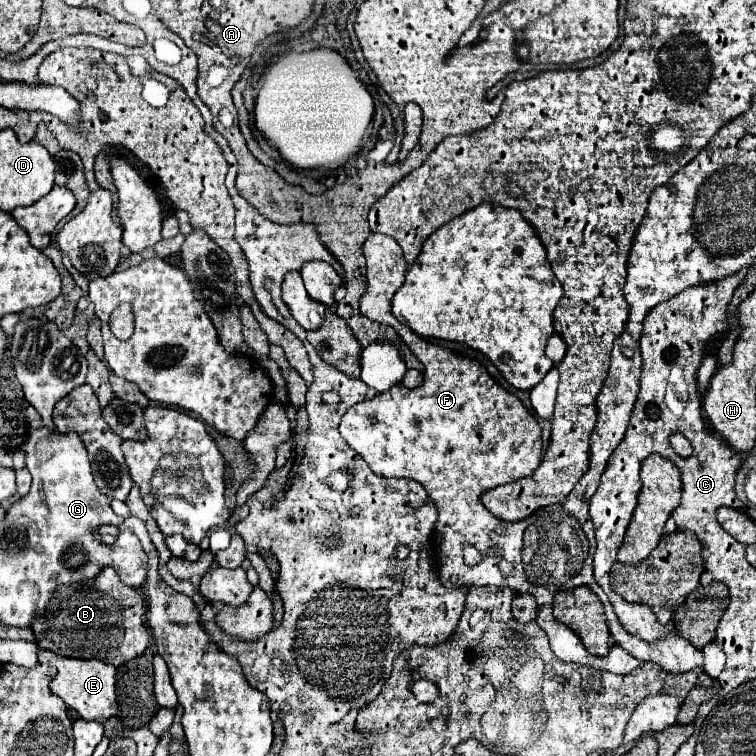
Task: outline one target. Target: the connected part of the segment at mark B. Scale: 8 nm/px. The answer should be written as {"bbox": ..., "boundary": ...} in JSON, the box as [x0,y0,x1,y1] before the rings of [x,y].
{"bbox":[30,567,150,667],"boundary":[[[112,567],[102,569],[98,577],[70,585],[60,585],[54,591],[54,597],[50,599],[46,615],[34,619],[30,629],[34,631],[34,641],[38,649],[54,651],[56,655],[74,657],[74,659],[100,659],[114,667],[120,667],[140,657],[150,645],[150,629],[146,629],[146,601],[138,589],[122,585],[120,577]]]}

